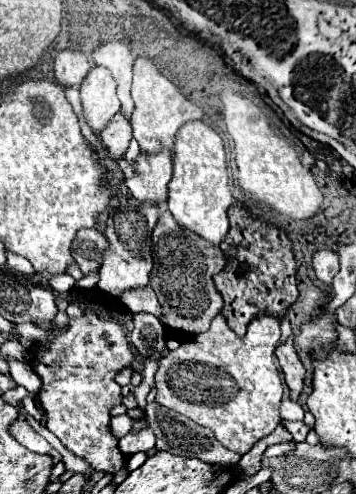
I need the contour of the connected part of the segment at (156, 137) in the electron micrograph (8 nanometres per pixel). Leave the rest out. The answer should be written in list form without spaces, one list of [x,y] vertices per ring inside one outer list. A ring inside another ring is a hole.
[[[134,62],[134,82],[132,82],[132,98],[136,110],[132,114],[132,128],[134,140],[138,140],[140,148],[146,154],[156,154],[160,150],[174,152],[174,136],[182,124],[190,120],[202,118],[202,108],[196,106],[188,96],[180,92],[176,84],[172,84],[152,62]]]

